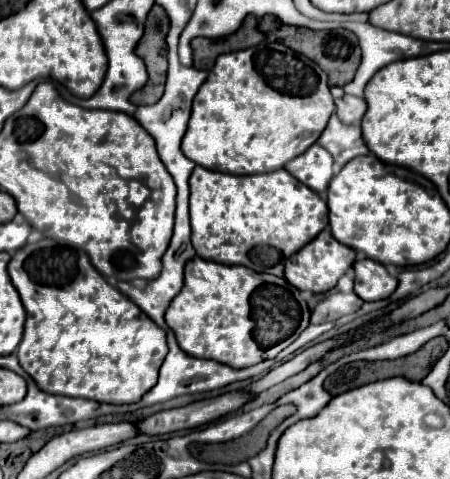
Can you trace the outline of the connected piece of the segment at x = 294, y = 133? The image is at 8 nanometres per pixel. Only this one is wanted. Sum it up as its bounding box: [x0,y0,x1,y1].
[181,42,335,176]

